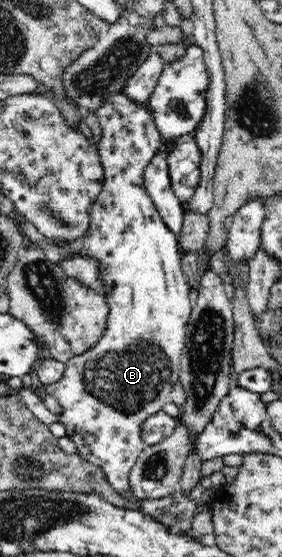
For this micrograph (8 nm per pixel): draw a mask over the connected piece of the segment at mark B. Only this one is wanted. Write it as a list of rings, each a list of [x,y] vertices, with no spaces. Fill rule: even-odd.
[[[113,94],[109,95],[107,99],[101,103],[100,109],[96,112],[98,121],[102,127],[101,141],[99,141],[99,159],[101,166],[103,166],[103,189],[99,195],[96,196],[95,203],[91,205],[91,209],[87,211],[88,213],[88,227],[87,231],[79,237],[79,239],[68,240],[67,243],[61,243],[59,246],[54,244],[49,244],[49,239],[45,238],[44,235],[39,233],[39,230],[29,221],[24,220],[19,223],[22,233],[27,235],[28,239],[36,248],[40,248],[47,254],[47,259],[55,262],[55,265],[60,265],[61,262],[65,261],[67,258],[78,257],[79,254],[87,258],[95,258],[95,261],[99,262],[99,281],[103,282],[104,297],[106,298],[106,303],[109,307],[109,316],[107,319],[107,327],[103,336],[100,337],[99,342],[88,351],[85,351],[82,355],[77,355],[67,359],[65,362],[65,372],[63,378],[56,383],[49,384],[44,386],[46,393],[52,395],[57,399],[57,401],[62,405],[63,411],[60,414],[52,414],[46,407],[43,405],[42,399],[38,394],[34,393],[30,388],[25,388],[24,386],[18,391],[20,399],[23,401],[25,406],[42,422],[46,425],[51,425],[55,422],[61,422],[66,427],[66,435],[76,444],[77,453],[83,457],[83,459],[93,463],[97,467],[101,467],[103,473],[106,475],[106,479],[110,483],[110,486],[118,492],[119,495],[122,495],[125,499],[135,501],[135,494],[131,492],[129,488],[129,473],[131,468],[136,464],[139,455],[145,449],[146,444],[143,442],[142,436],[140,433],[141,425],[143,421],[147,419],[148,416],[157,413],[163,409],[165,403],[170,402],[170,393],[175,386],[175,383],[179,382],[179,373],[180,373],[180,361],[182,359],[182,352],[184,349],[185,339],[186,339],[186,327],[188,325],[192,308],[191,308],[191,299],[189,299],[189,293],[191,291],[189,284],[187,283],[186,275],[183,273],[183,268],[181,264],[180,249],[178,245],[178,237],[174,234],[173,231],[167,227],[166,223],[163,223],[162,216],[159,215],[156,205],[153,203],[153,200],[150,198],[150,195],[147,193],[146,187],[144,186],[144,173],[145,167],[153,159],[155,153],[160,149],[160,144],[163,143],[159,135],[159,128],[155,125],[155,120],[153,120],[152,112],[149,111],[147,102],[135,102],[131,101],[131,98],[127,98],[125,94]]]

